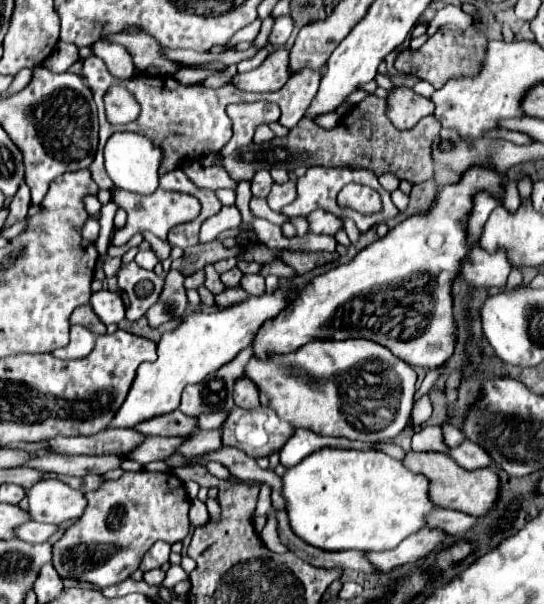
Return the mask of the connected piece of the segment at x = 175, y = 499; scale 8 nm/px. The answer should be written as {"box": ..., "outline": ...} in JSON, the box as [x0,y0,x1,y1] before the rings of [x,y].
{"box":[53,472,189,588],"outline":[[[125,472],[117,480],[103,482],[97,490],[85,494],[87,508],[79,520],[75,520],[63,536],[53,544],[53,566],[61,578],[75,578],[91,582],[97,588],[107,588],[127,580],[137,568],[143,554],[159,540],[167,544],[181,542],[189,534],[189,496],[183,482],[171,472]]]}

